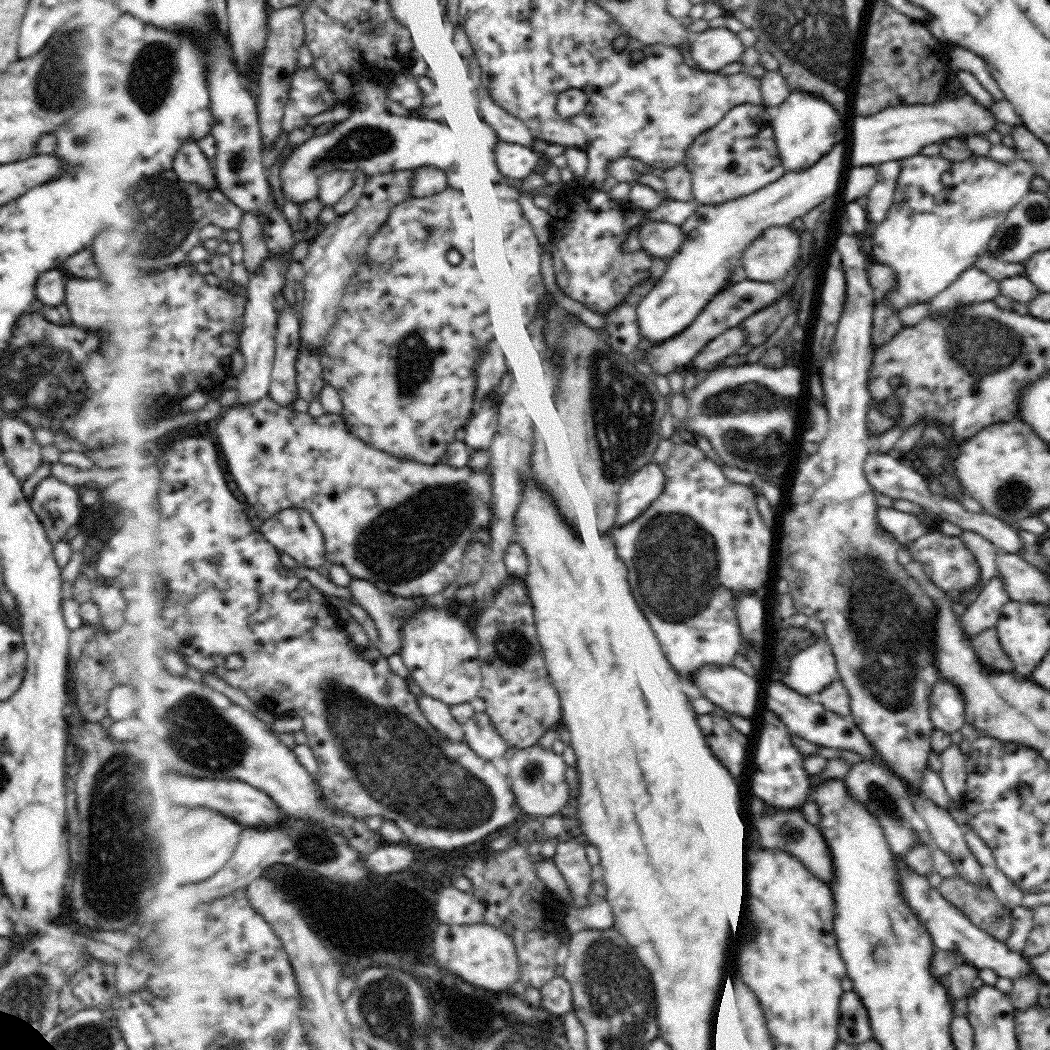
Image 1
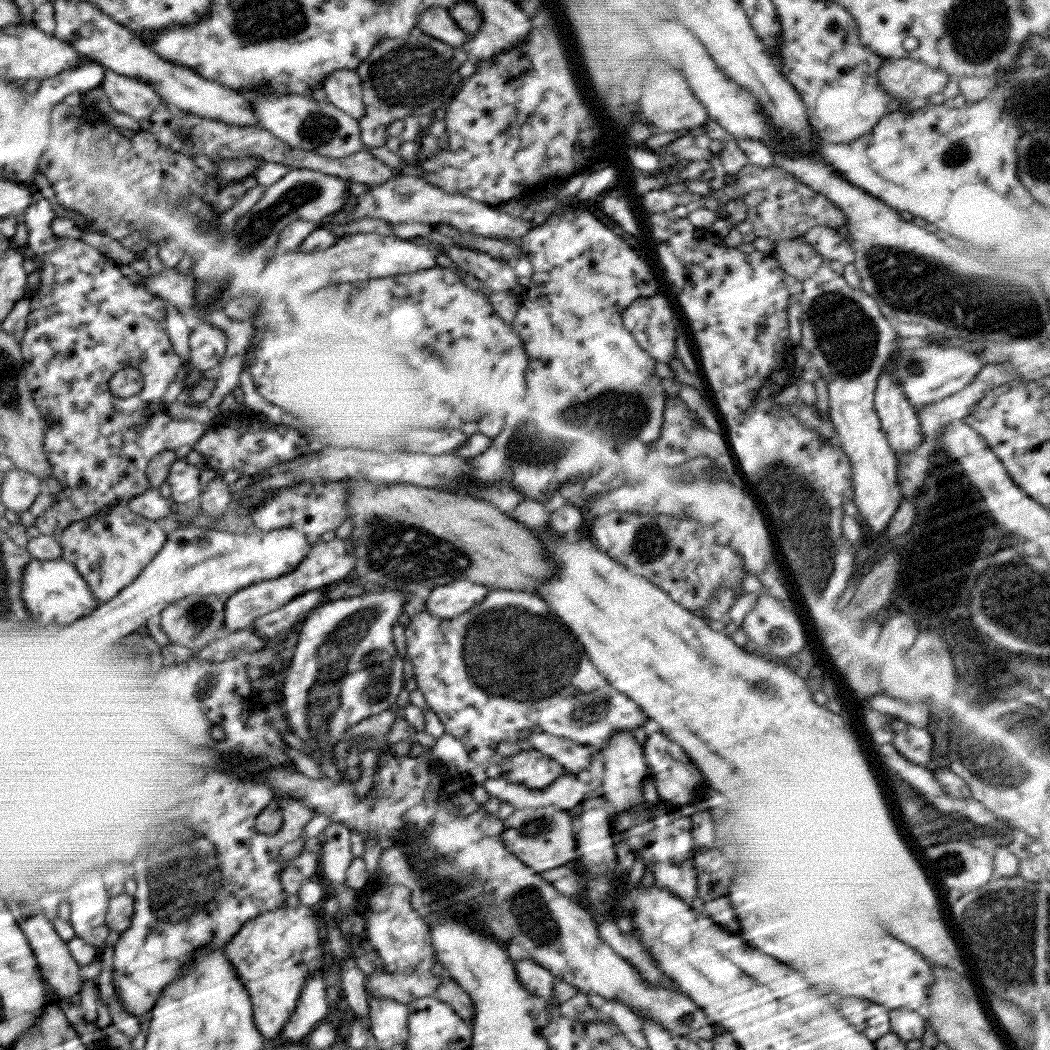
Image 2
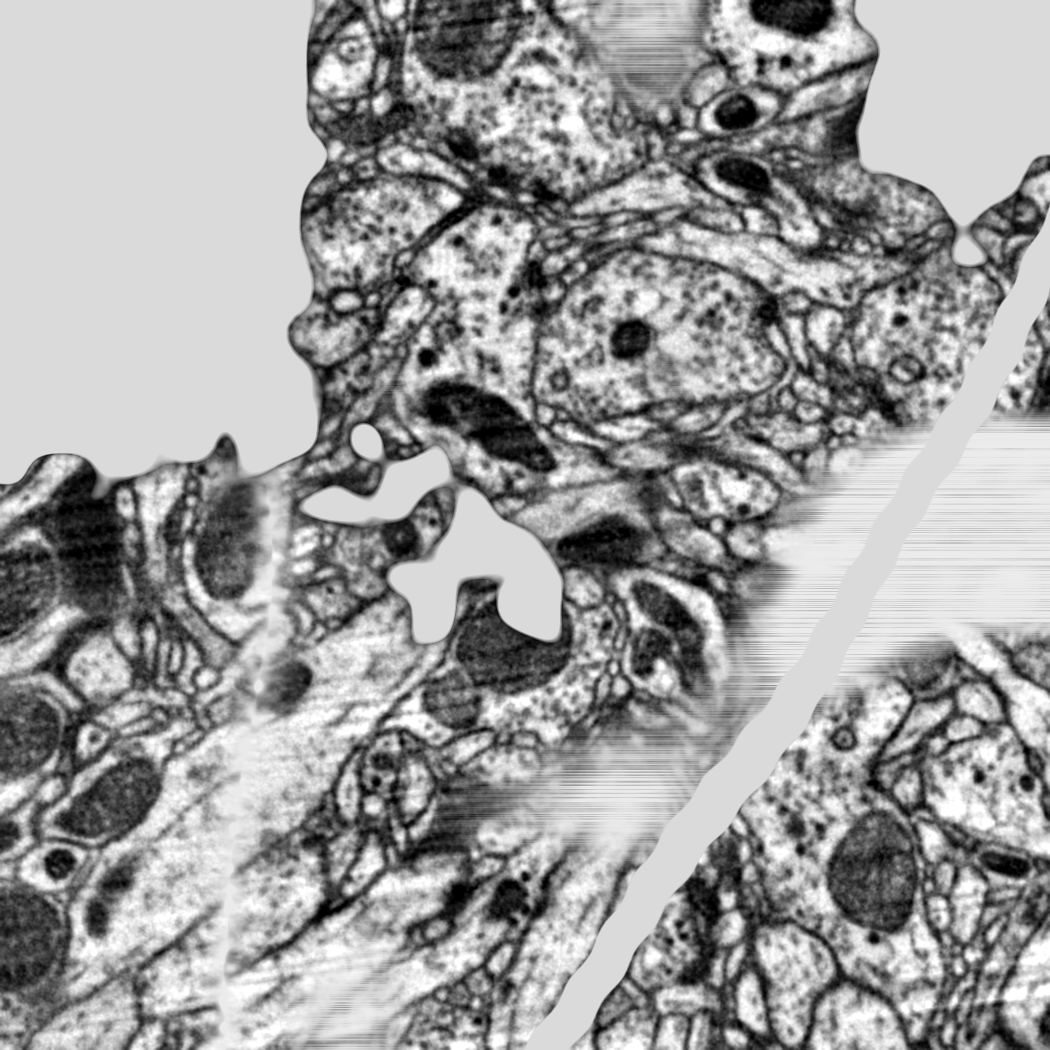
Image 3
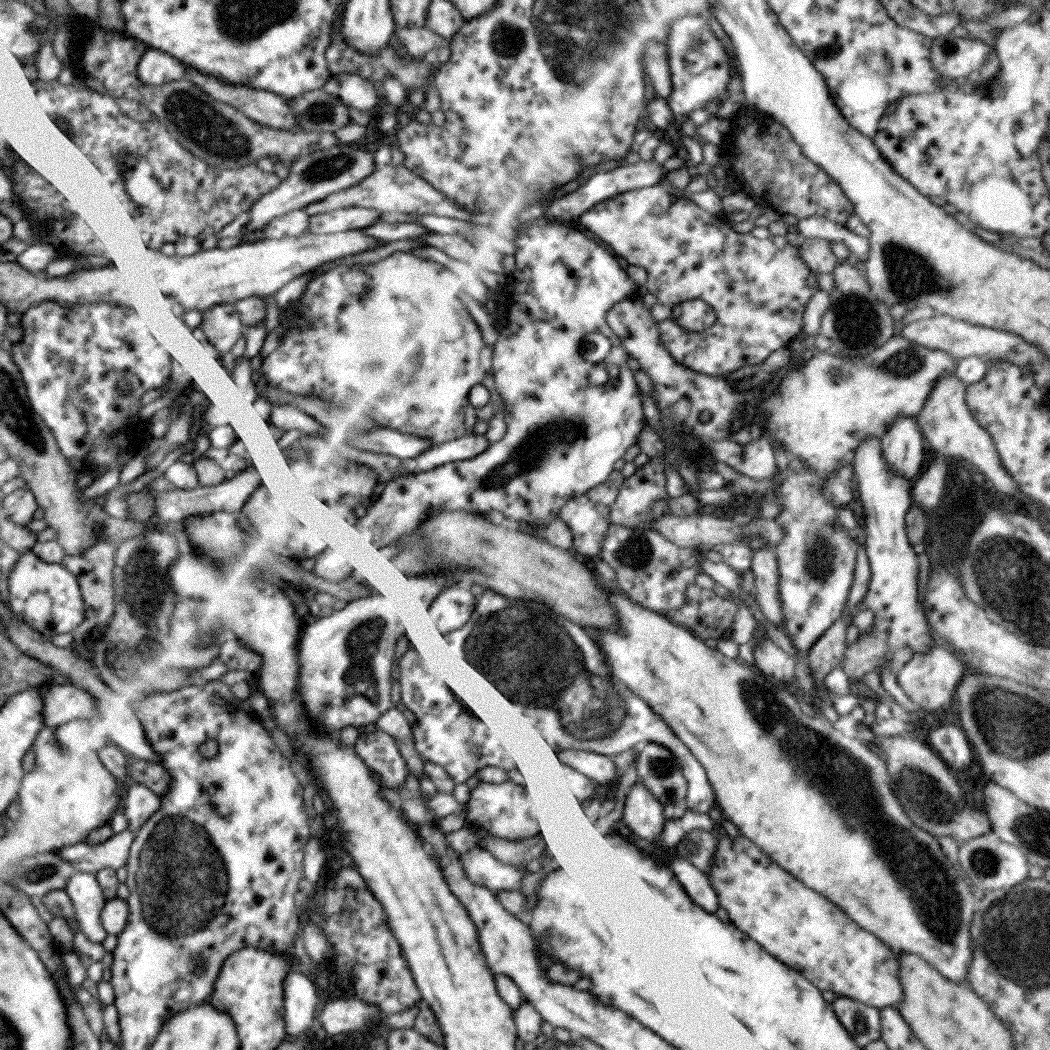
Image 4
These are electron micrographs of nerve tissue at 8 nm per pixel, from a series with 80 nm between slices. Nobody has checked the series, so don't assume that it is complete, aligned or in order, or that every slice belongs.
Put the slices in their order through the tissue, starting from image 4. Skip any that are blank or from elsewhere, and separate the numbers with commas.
4, 3, 2, 1

